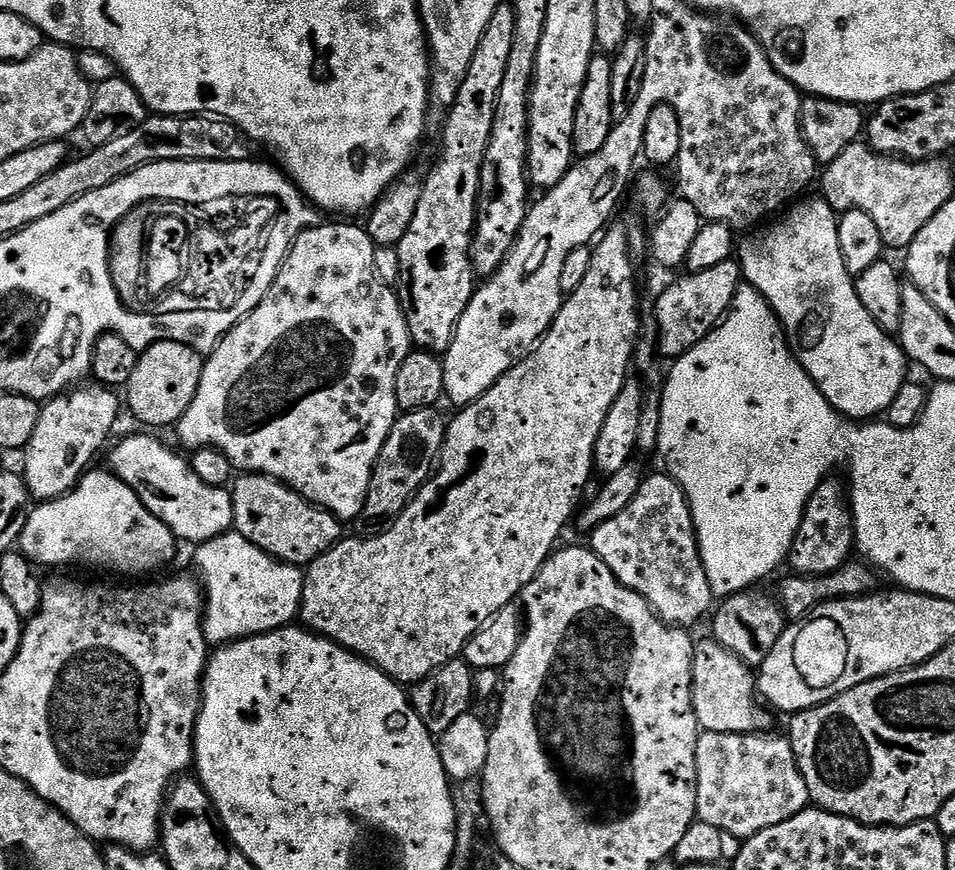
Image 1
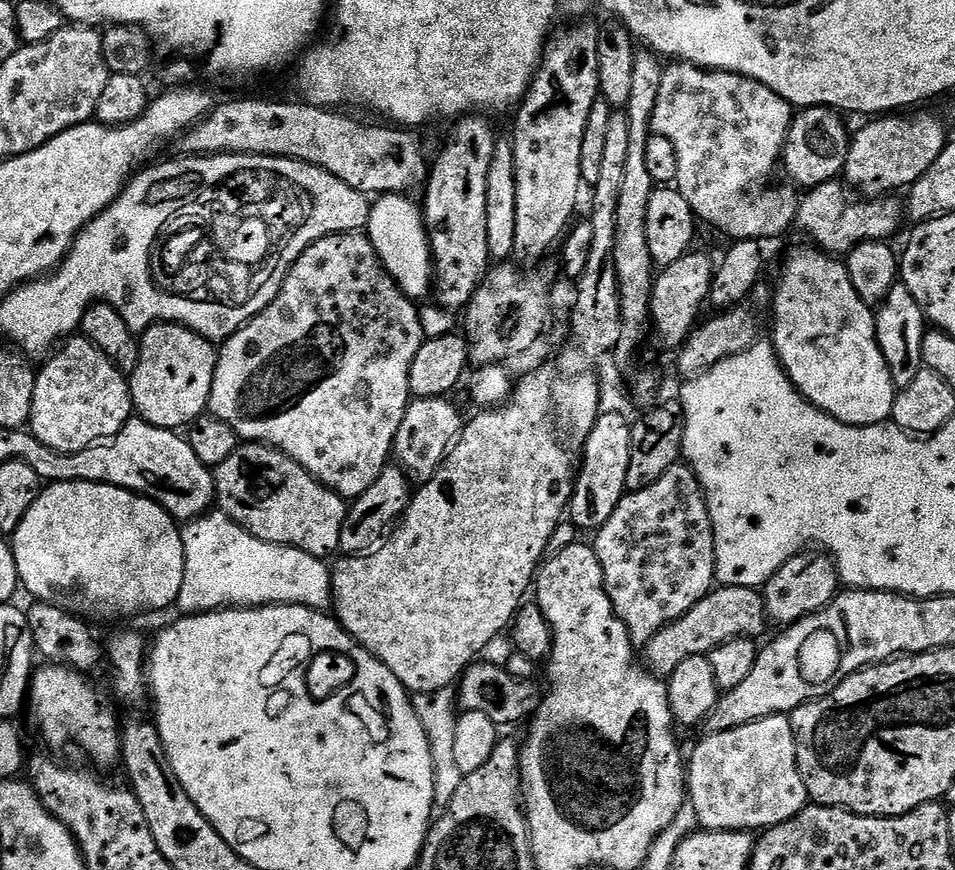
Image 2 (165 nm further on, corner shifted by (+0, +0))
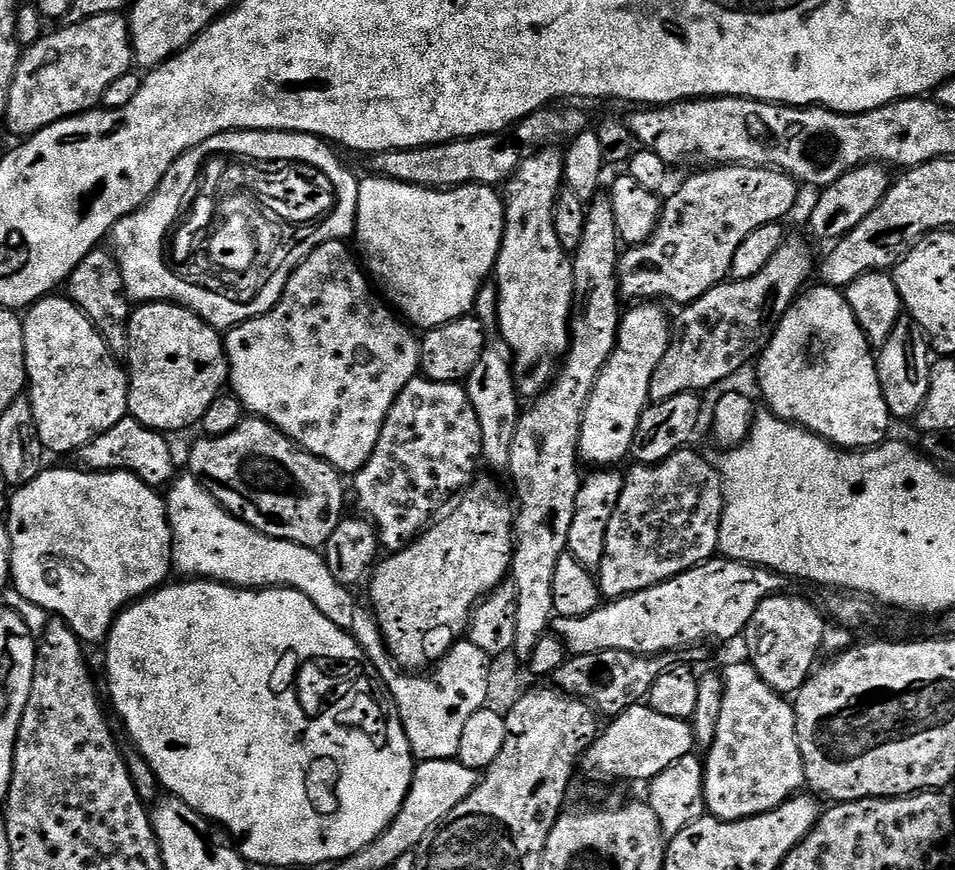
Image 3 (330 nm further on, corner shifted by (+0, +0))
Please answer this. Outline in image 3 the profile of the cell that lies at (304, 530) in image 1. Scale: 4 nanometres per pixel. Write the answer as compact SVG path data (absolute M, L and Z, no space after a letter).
M245 418L237 428L230 430L230 434L197 439L186 468L232 516L262 534L289 540L303 548L323 549L345 515L341 473L322 458L295 444L285 432L278 430L268 420Z

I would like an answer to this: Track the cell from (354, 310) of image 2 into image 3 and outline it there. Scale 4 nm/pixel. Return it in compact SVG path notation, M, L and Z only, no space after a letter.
M333 238L325 244L316 244L291 269L282 284L284 293L272 309L227 333L226 351L230 392L240 399L245 413L268 420L295 444L334 466L337 472L355 474L374 454L390 406L394 406L406 382L420 372L420 340L379 295L372 293L373 285L365 269L344 242Z

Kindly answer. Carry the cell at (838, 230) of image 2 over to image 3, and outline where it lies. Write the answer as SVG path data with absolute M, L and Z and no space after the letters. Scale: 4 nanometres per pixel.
M785 239L782 246L762 266L754 278L738 280L729 279L727 282L714 286L702 294L692 304L685 304L679 309L680 312L674 316L672 324L672 340L668 343L666 354L662 354L662 362L658 362L658 370L654 370L654 378L650 378L648 399L651 403L666 402L666 398L674 398L674 394L683 392L703 393L703 388L712 388L723 380L731 378L735 372L740 372L748 363L753 361L763 352L776 328L780 319L786 314L786 310L796 300L801 292L805 291L807 282L814 276L814 260L812 264L812 248L804 240Z

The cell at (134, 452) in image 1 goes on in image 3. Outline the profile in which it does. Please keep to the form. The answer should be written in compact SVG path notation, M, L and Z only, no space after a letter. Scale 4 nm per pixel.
M131 418L120 420L118 426L94 437L85 448L80 449L78 459L84 463L81 465L85 469L94 472L133 472L139 480L157 490L171 485L178 472L177 466L170 460L169 447L163 435Z

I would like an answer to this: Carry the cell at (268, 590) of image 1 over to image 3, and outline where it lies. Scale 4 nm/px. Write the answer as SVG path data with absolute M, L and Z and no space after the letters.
M180 474L173 479L166 492L168 525L172 531L172 562L175 571L181 572L184 578L216 580L233 588L292 588L295 592L306 594L334 626L350 630L354 626L354 614L358 601L352 597L353 589L349 585L338 582L334 574L330 574L330 566L326 566L323 555L317 549L303 548L289 540L279 540L273 536L262 534L258 529L251 528L236 516L232 516L220 503L212 497L191 474Z

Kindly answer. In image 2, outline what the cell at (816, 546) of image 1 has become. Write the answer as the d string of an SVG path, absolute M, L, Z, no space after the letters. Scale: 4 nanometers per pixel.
M805 550L787 560L762 589L764 609L769 621L776 626L787 626L822 610L841 591L838 565L823 550Z

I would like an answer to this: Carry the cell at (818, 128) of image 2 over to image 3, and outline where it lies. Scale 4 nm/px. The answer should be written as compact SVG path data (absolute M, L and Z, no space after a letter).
M730 164L712 166L709 172L700 172L692 176L669 200L663 201L660 210L660 221L652 237L645 244L629 247L620 257L618 283L621 297L632 299L632 302L665 302L673 300L676 306L692 304L706 290L725 283L729 279L734 262L734 254L738 254L738 246L758 230L758 226L766 226L783 221L783 216L792 212L796 204L797 181L784 172L774 168L755 168L753 164Z

